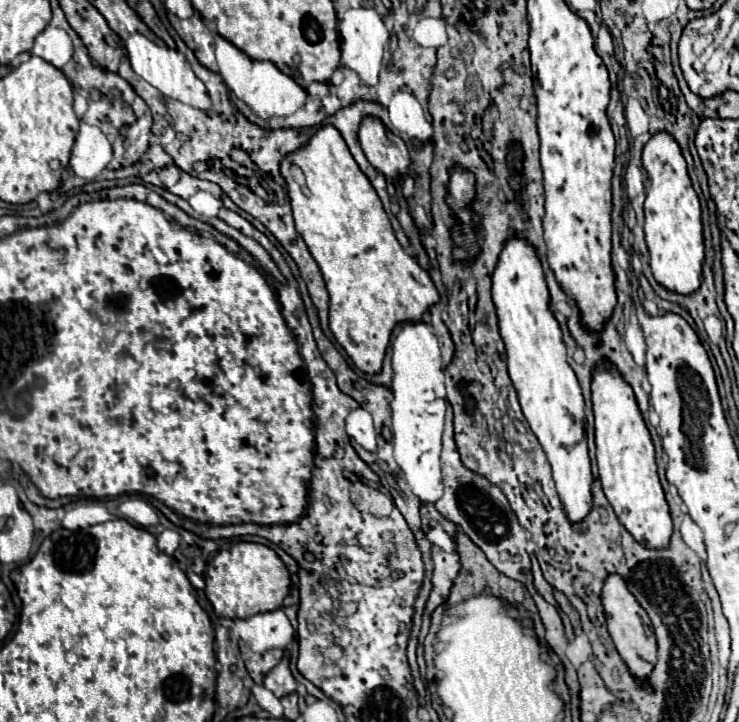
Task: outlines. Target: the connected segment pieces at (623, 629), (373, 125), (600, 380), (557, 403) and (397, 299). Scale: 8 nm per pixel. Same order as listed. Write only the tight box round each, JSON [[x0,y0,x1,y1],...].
[[601,575,657,683],[359,117,411,181],[593,363,673,549],[493,237,593,523],[279,125,439,373]]

